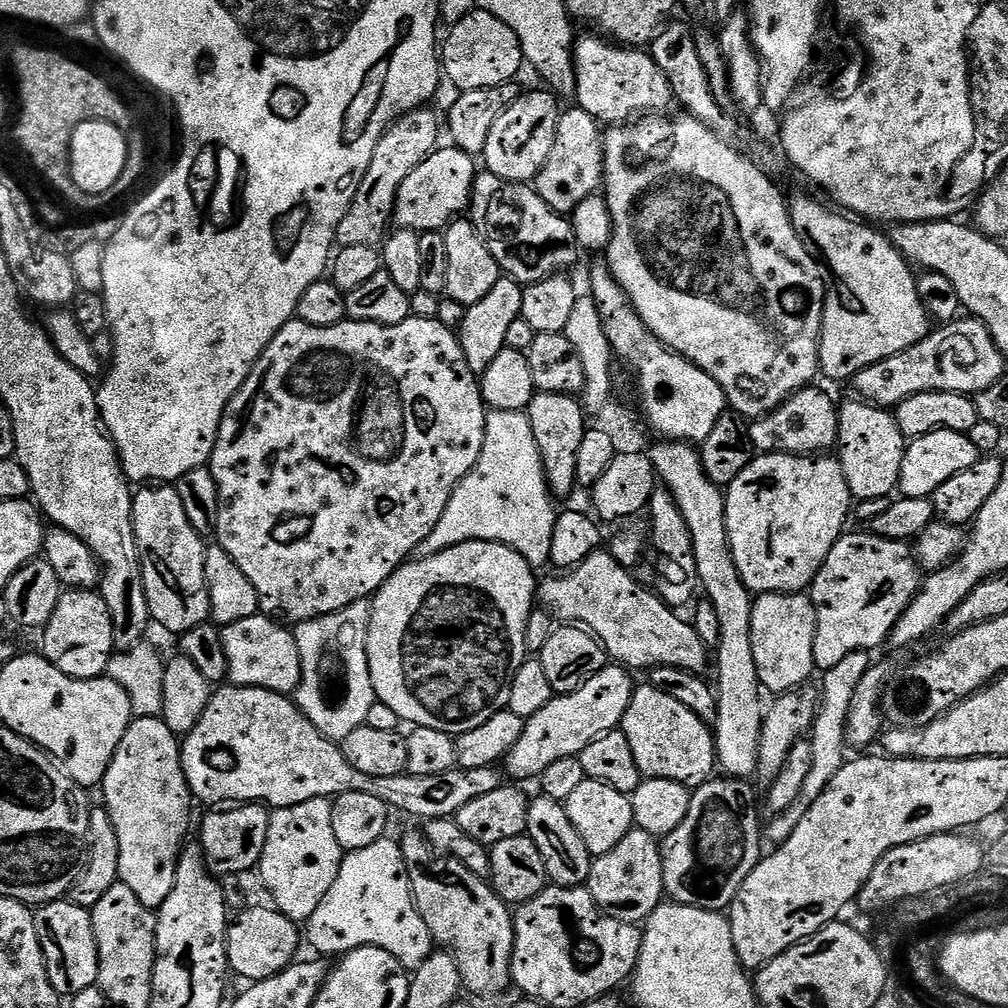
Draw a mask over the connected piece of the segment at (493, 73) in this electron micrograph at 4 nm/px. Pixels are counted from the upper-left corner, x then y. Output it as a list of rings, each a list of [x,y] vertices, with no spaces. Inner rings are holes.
[[[474,10],[466,14],[458,23],[451,25],[447,29],[448,37],[442,40],[442,72],[450,83],[460,92],[470,90],[482,90],[486,86],[502,86],[503,84],[513,83],[517,79],[516,75],[520,72],[520,67],[525,67],[524,51],[520,45],[518,34],[506,26],[494,14],[483,10]]]

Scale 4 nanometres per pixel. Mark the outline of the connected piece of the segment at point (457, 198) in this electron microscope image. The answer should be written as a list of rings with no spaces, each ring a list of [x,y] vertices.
[[[455,146],[437,147],[402,182],[396,199],[394,224],[397,229],[410,228],[413,232],[438,232],[447,229],[453,219],[469,211],[472,187],[478,175],[477,161]]]

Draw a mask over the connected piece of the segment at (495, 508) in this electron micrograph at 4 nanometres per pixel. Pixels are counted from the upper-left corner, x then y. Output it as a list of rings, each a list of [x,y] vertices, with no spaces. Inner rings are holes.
[[[492,410],[488,412],[488,421],[486,422],[486,434],[484,435],[484,445],[482,446],[482,454],[478,458],[478,462],[474,466],[474,470],[470,470],[470,474],[466,474],[466,478],[462,478],[460,485],[454,490],[454,494],[450,498],[450,502],[446,506],[446,510],[442,514],[442,518],[438,522],[438,526],[434,526],[434,530],[430,530],[430,534],[416,547],[415,555],[423,558],[426,556],[437,556],[442,550],[446,550],[450,546],[458,546],[462,542],[470,542],[471,540],[489,540],[490,542],[498,542],[510,546],[518,554],[522,554],[522,558],[526,558],[526,562],[534,570],[540,570],[540,567],[551,561],[550,546],[554,538],[554,526],[556,525],[556,517],[558,508],[555,508],[554,497],[549,489],[548,480],[544,477],[544,462],[540,457],[538,442],[532,433],[532,421],[528,419],[524,412],[511,412],[510,410]]]

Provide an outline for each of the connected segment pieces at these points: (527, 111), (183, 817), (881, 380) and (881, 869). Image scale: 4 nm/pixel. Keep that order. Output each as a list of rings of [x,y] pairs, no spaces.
[[[525,91],[500,115],[498,122],[490,126],[490,138],[486,138],[482,160],[488,163],[485,164],[487,171],[493,172],[498,178],[532,182],[546,166],[546,160],[554,150],[562,105],[551,91],[543,91]]]
[[[160,716],[140,717],[133,719],[126,730],[114,758],[104,775],[102,791],[103,803],[114,822],[118,834],[118,864],[120,866],[119,883],[130,886],[138,898],[150,909],[158,910],[170,898],[170,890],[174,890],[174,878],[178,870],[180,853],[186,847],[184,835],[188,832],[188,823],[192,820],[192,804],[194,797],[188,785],[188,776],[184,772],[184,760],[180,756],[181,737],[166,726]]]
[[[957,318],[950,324],[946,324],[929,331],[922,342],[902,350],[902,354],[894,354],[890,358],[882,358],[882,362],[874,362],[866,366],[854,378],[856,384],[855,395],[859,399],[876,405],[877,408],[895,409],[897,404],[906,402],[914,394],[923,392],[963,392],[965,394],[975,394],[994,386],[1005,376],[1006,357],[1000,352],[992,334],[982,321],[975,318]]]
[[[941,834],[931,836],[918,842],[910,842],[898,846],[887,852],[874,866],[874,874],[864,883],[864,889],[860,891],[859,903],[864,903],[868,912],[880,912],[883,908],[891,909],[900,900],[908,899],[911,896],[924,896],[928,891],[937,890],[940,886],[950,885],[958,882],[959,879],[968,879],[980,872],[986,864],[986,852],[976,840],[971,840],[968,834]]]

